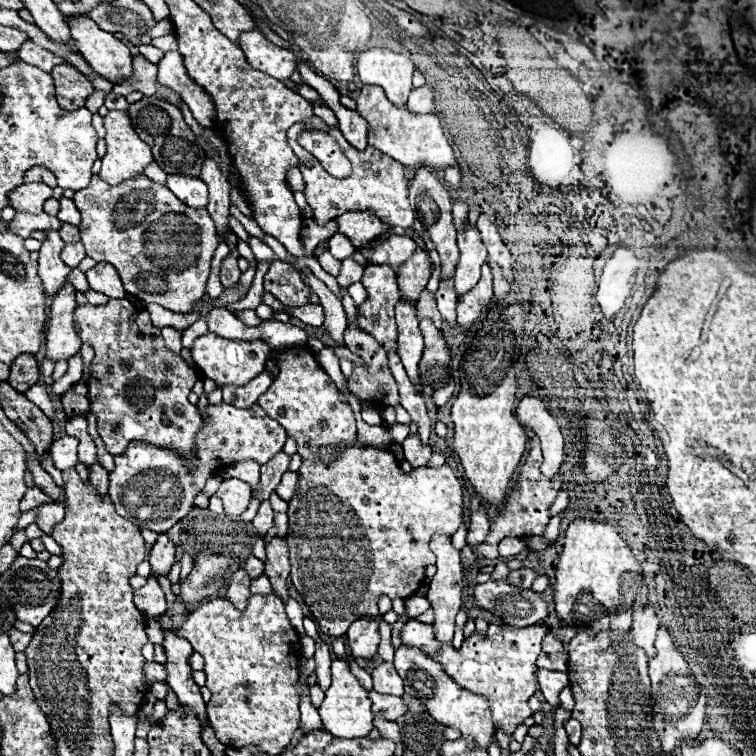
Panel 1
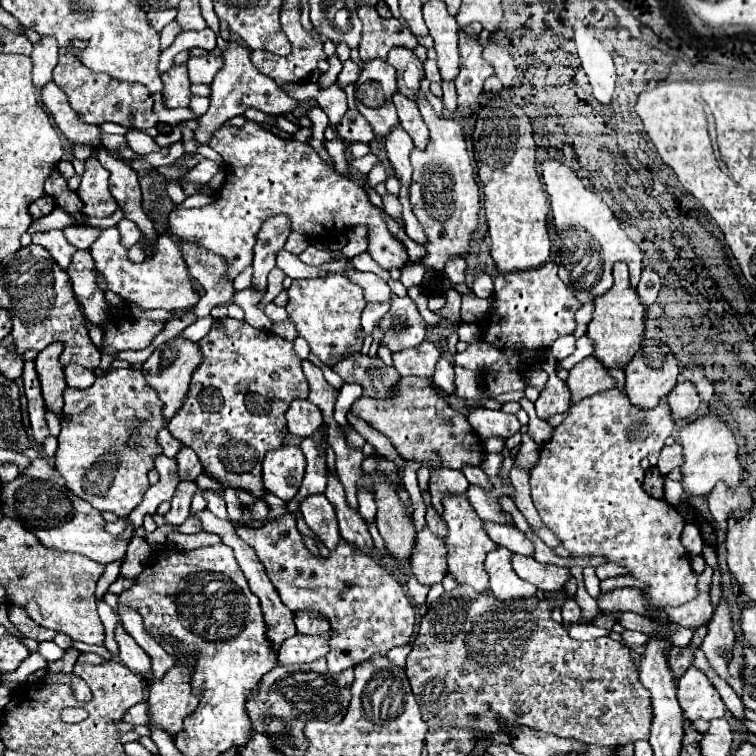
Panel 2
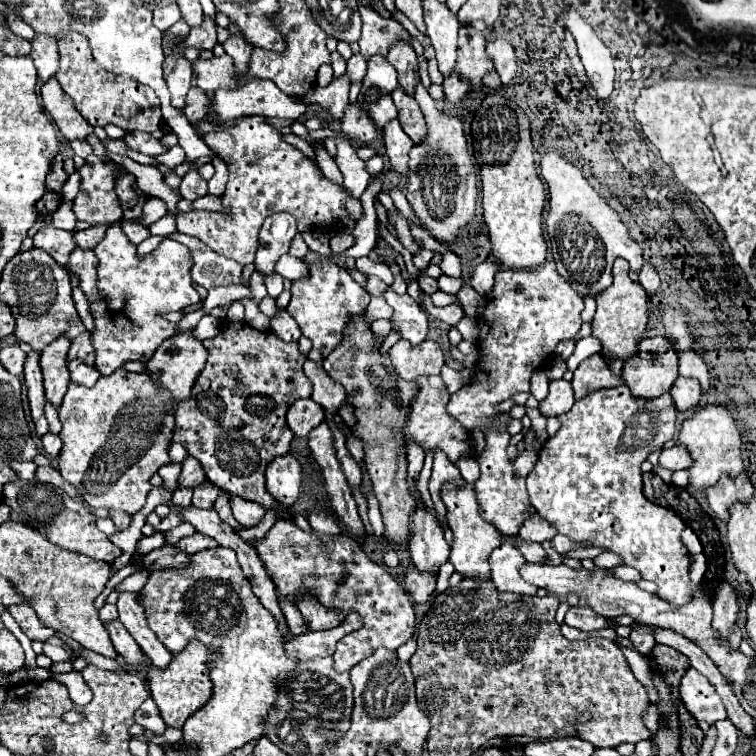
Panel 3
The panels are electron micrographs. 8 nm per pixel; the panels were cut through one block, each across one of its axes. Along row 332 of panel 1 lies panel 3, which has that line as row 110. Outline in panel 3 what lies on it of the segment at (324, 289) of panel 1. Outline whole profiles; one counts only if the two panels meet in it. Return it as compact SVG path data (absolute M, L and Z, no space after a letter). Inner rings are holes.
M342 74L340 78L334 78L332 84L328 88L312 88L314 92L304 96L304 102L316 102L320 106L324 106L334 118L342 118L344 108L348 106L348 92L350 92L350 78L348 74Z

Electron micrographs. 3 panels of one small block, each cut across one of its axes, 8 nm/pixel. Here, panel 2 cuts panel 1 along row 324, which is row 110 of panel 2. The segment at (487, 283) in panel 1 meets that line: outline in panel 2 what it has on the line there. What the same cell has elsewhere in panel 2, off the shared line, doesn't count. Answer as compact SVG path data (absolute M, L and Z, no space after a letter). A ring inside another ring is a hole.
M460 32L460 72L456 78L458 88L458 110L470 114L478 106L484 80L494 74L490 62L482 58L482 44L476 36Z

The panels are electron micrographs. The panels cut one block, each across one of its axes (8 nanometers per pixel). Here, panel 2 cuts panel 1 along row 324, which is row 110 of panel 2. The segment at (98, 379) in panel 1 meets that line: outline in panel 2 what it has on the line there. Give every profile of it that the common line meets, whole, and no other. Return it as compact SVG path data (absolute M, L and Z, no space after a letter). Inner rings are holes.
M76 40L72 44L72 50L74 52L60 48L60 62L54 68L54 82L66 92L70 106L84 122L94 124L94 126L100 126L104 122L114 122L124 128L138 128L138 130L148 130L158 124L158 118L152 110L154 108L154 94L146 86L116 80L108 74L100 74L100 72L86 68L80 62L80 58L76 56L76 52L84 50L84 42L80 42L80 40Z

